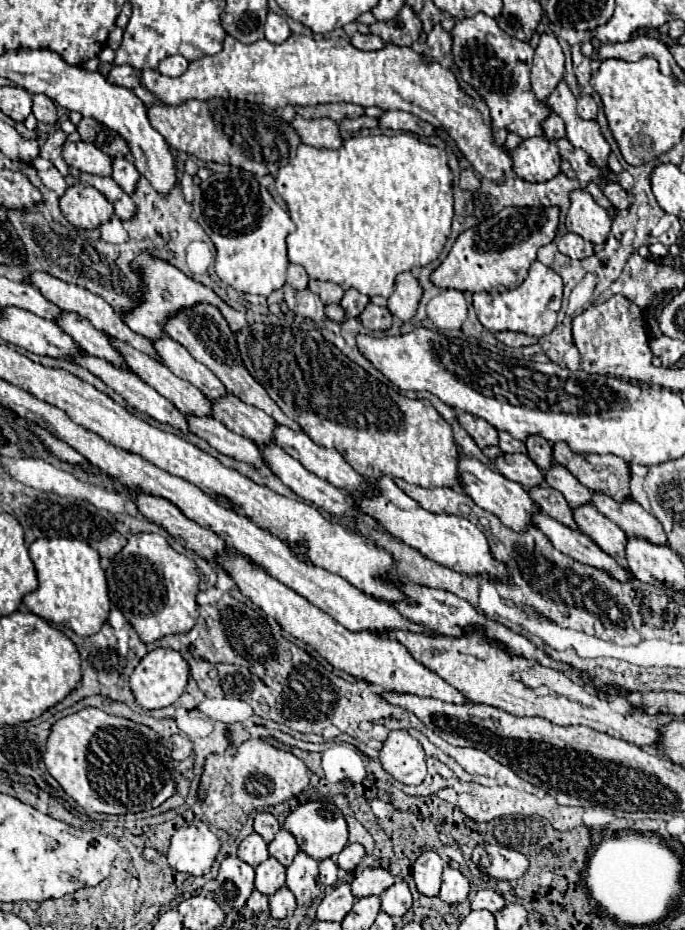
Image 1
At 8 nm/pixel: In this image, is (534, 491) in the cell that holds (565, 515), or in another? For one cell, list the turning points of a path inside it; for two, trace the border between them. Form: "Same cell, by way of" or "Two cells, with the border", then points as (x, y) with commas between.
Same cell, by way of (550, 506)

